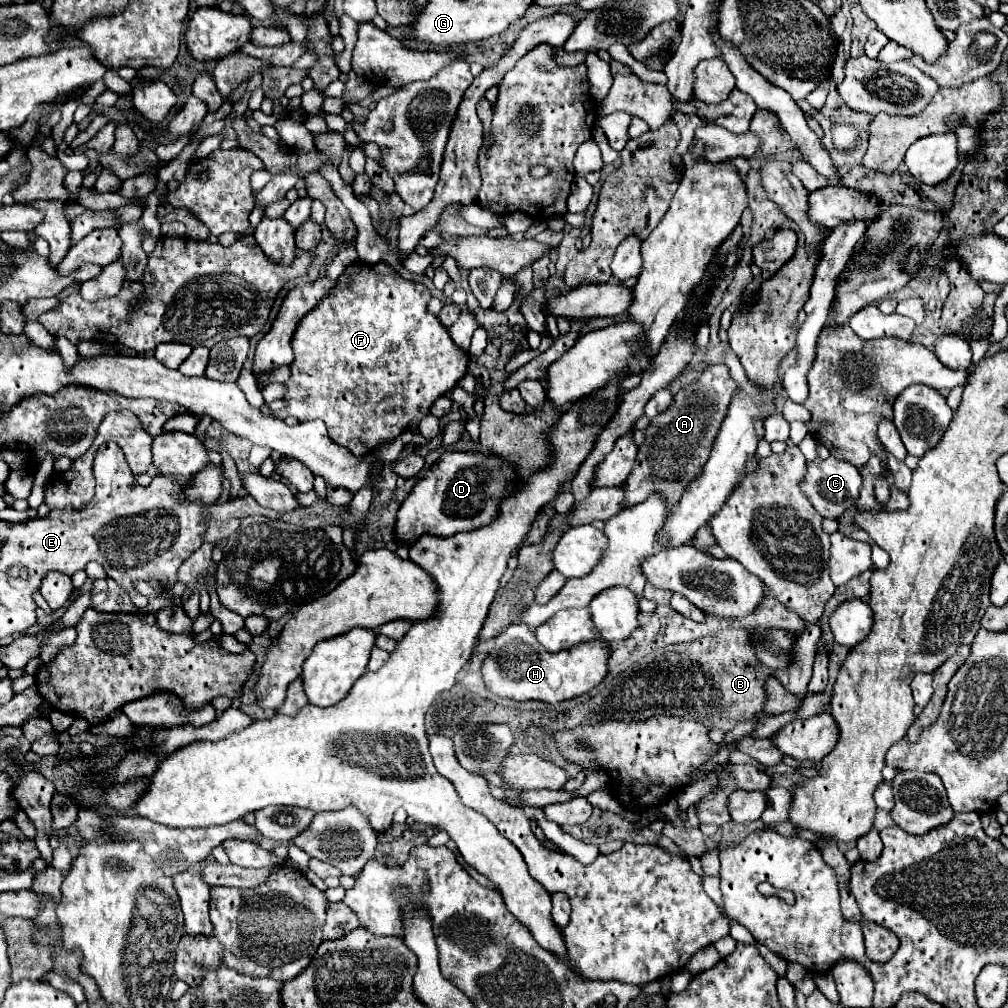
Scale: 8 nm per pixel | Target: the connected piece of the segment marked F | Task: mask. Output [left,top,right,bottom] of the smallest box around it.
[276,262,468,456]

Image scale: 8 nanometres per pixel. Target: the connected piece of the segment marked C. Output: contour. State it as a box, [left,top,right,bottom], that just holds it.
[804,458,862,520]

